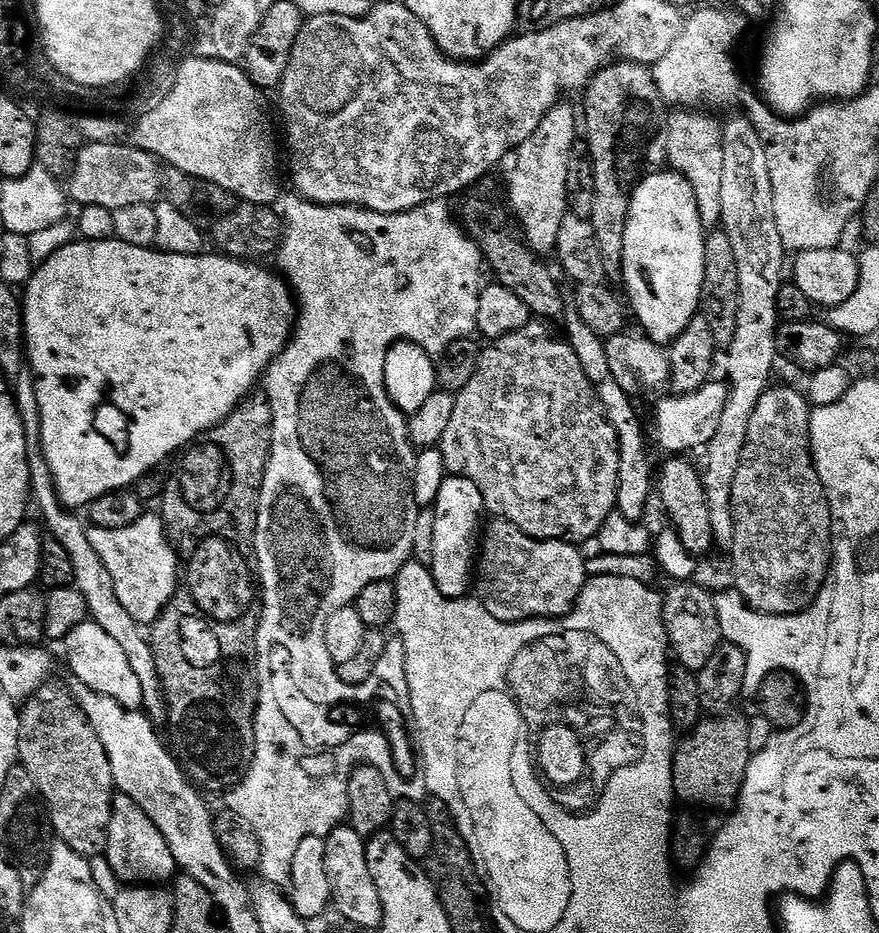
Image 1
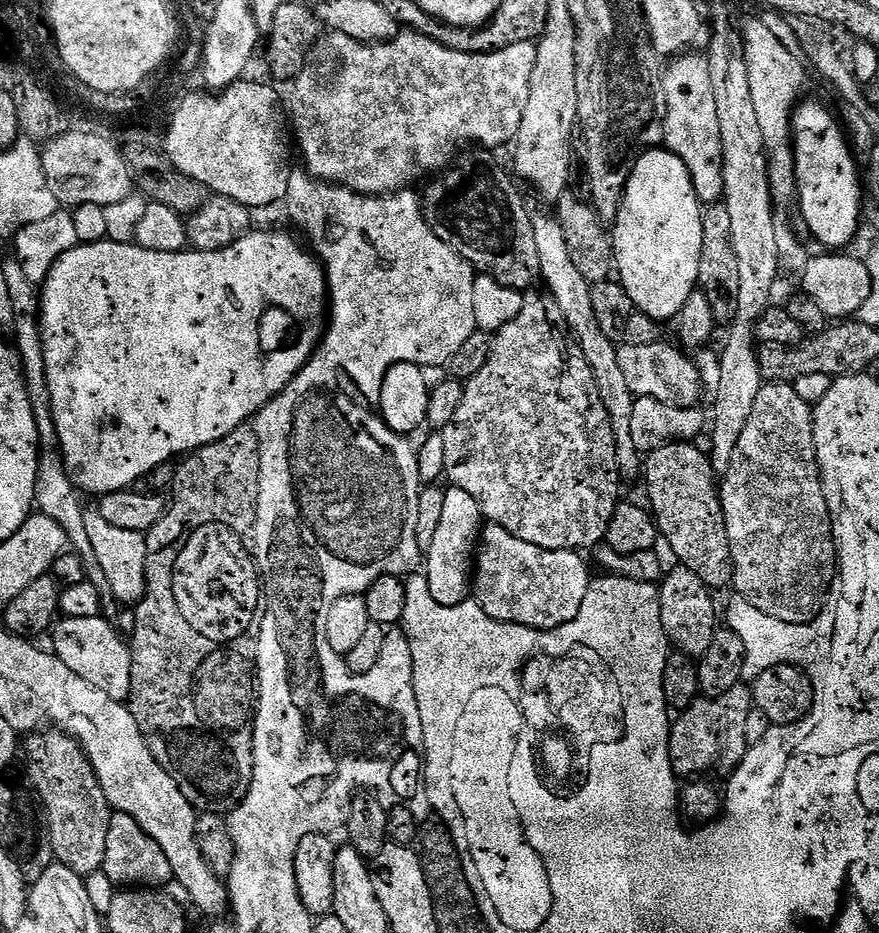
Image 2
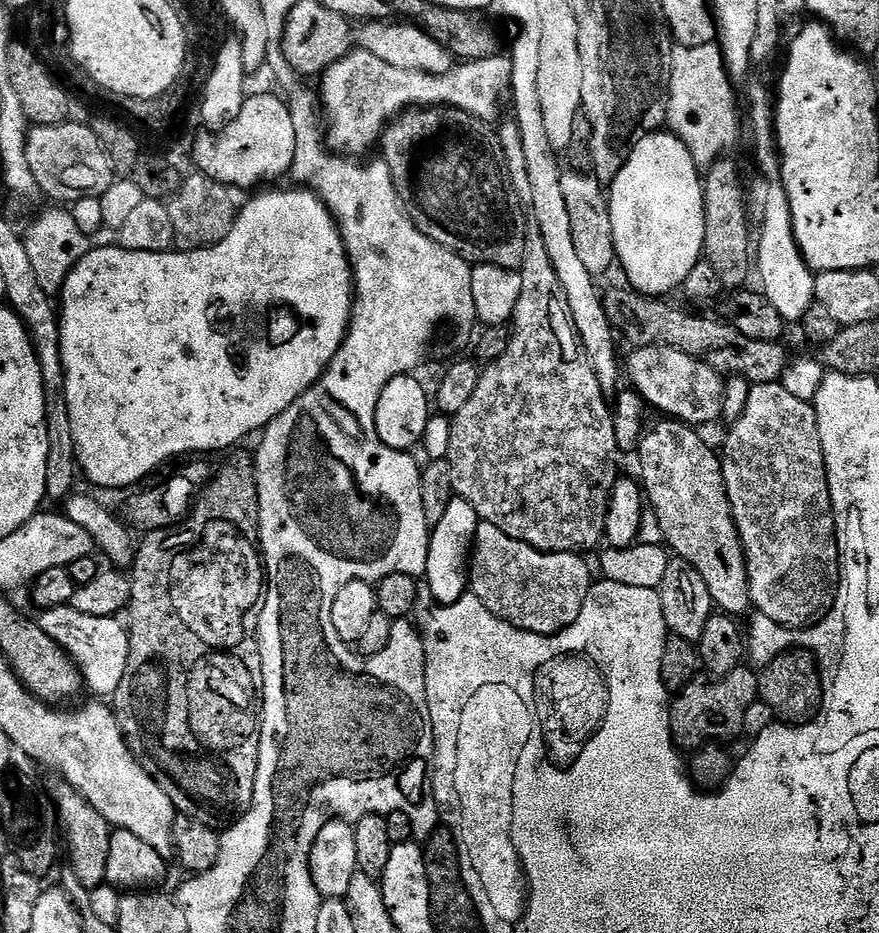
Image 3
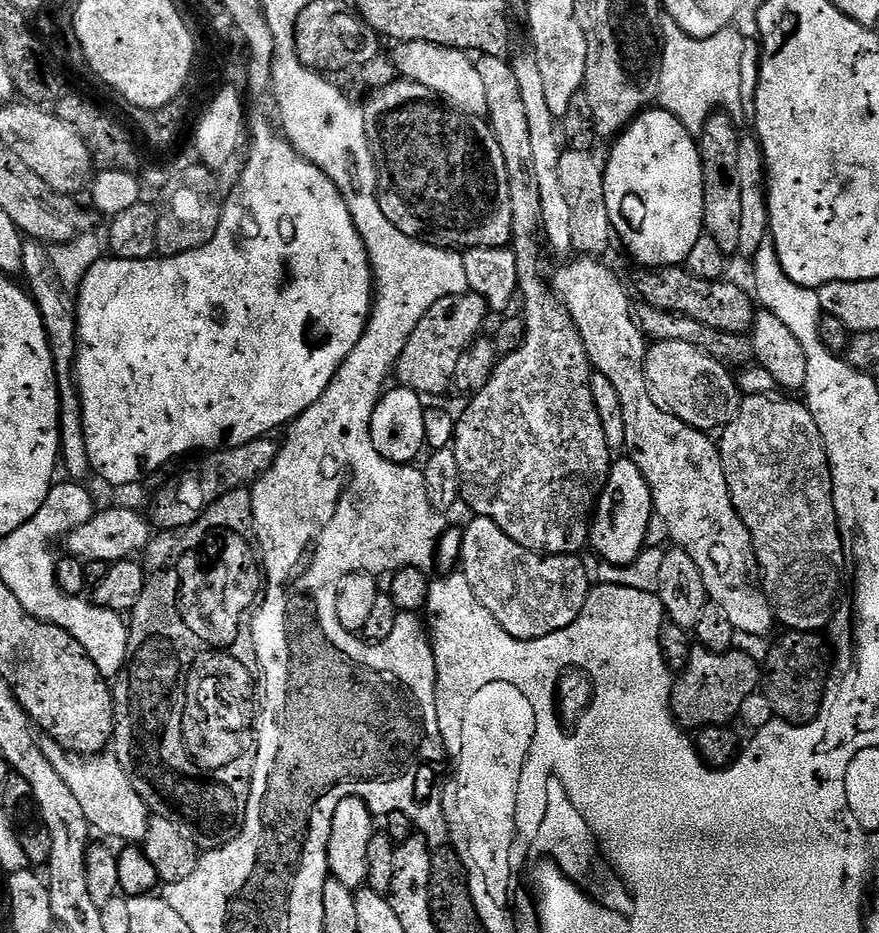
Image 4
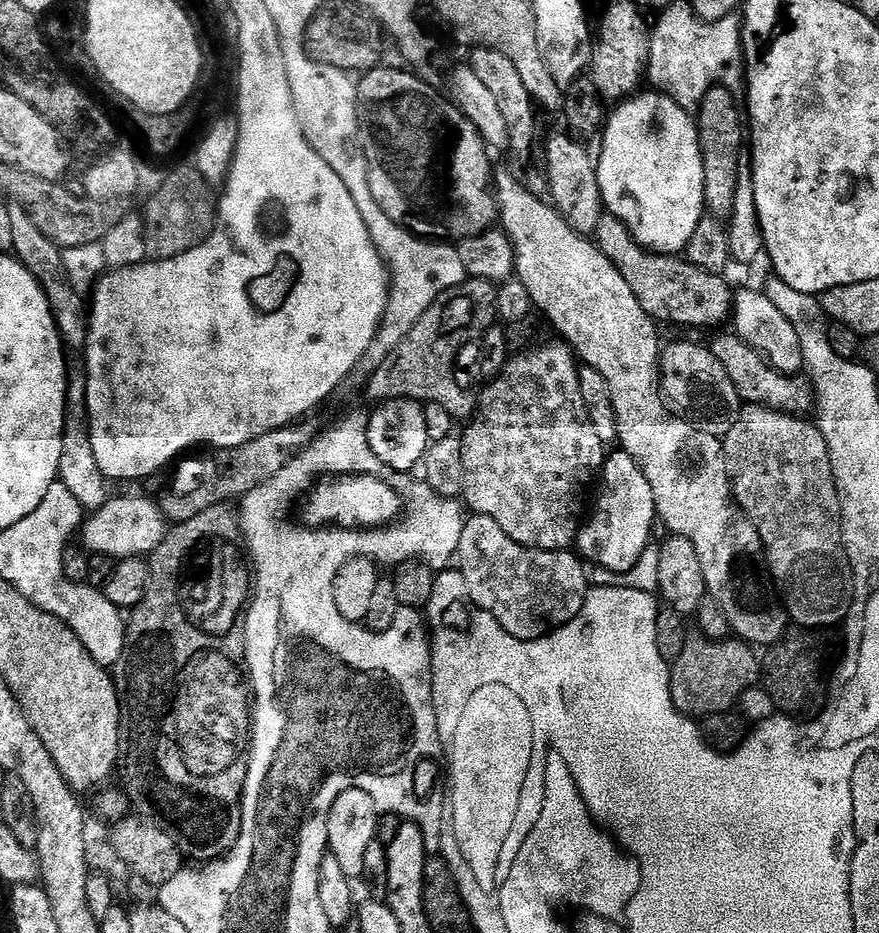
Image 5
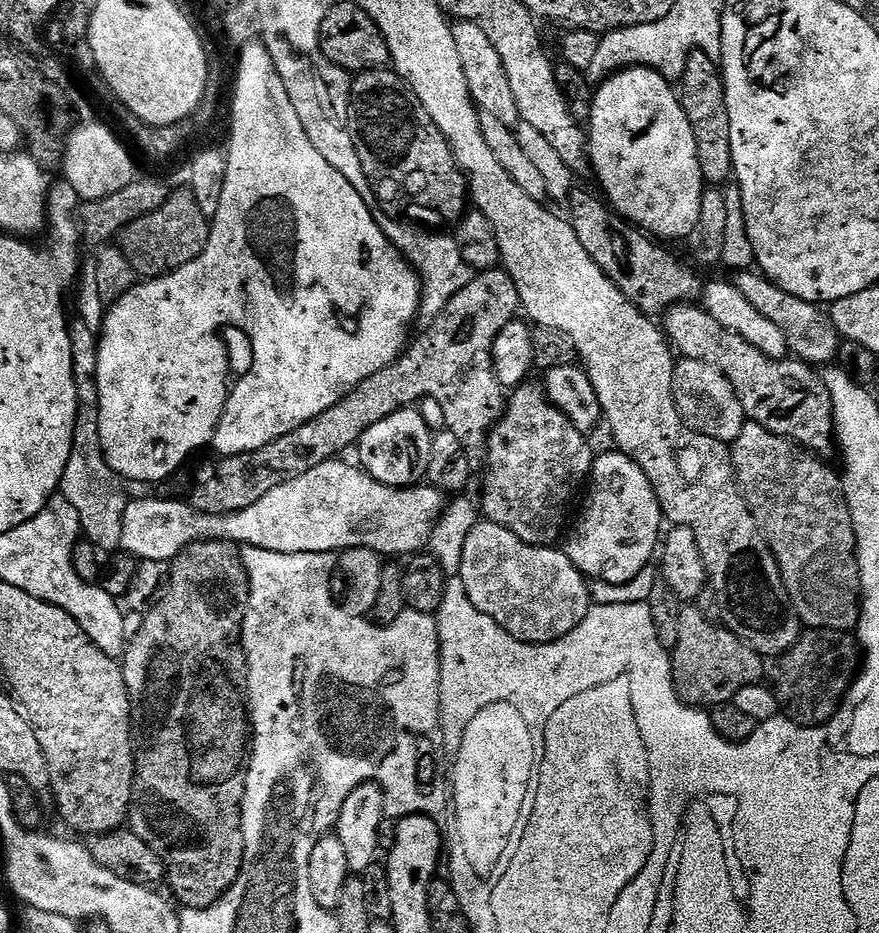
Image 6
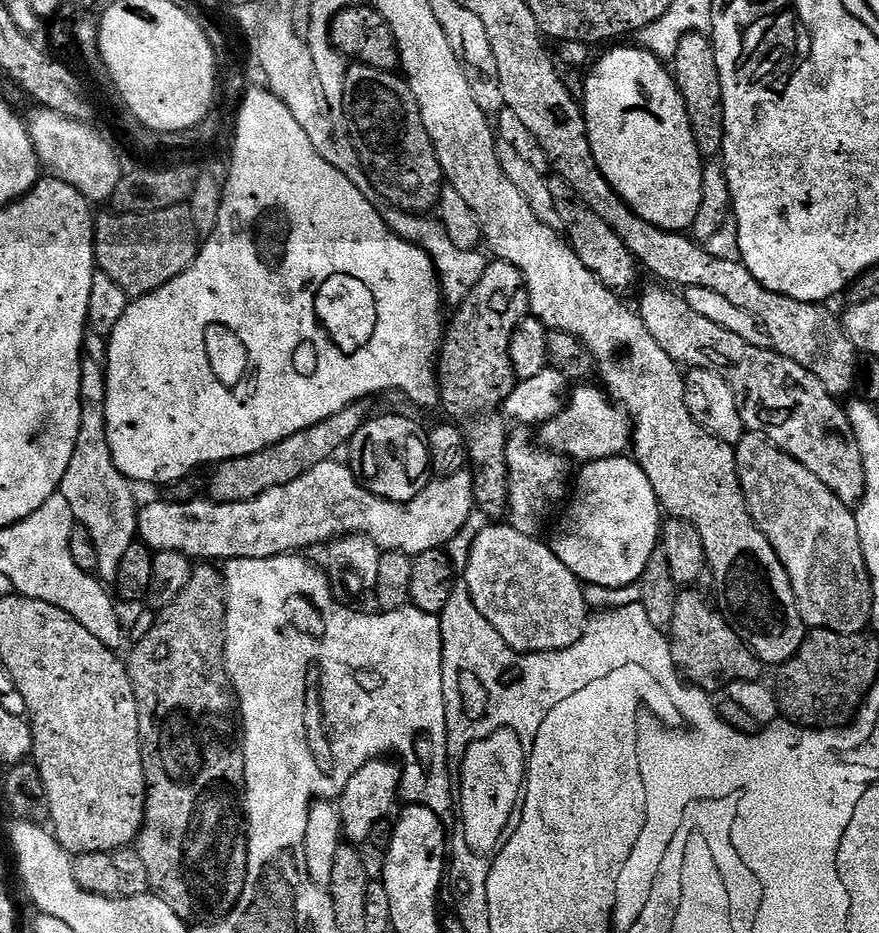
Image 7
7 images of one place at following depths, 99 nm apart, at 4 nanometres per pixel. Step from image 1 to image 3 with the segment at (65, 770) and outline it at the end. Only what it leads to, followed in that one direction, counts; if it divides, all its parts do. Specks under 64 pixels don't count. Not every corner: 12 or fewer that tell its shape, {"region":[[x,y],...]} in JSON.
{"region":[[74,786],[50,791],[70,871],[106,881],[113,829]]}

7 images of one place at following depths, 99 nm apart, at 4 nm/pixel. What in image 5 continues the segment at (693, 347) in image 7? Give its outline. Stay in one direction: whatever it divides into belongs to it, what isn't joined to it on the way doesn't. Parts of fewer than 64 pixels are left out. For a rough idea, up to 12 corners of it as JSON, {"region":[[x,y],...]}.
{"region":[[739,336],[718,337],[722,362],[745,405],[795,418],[817,407],[803,375],[772,368]]}

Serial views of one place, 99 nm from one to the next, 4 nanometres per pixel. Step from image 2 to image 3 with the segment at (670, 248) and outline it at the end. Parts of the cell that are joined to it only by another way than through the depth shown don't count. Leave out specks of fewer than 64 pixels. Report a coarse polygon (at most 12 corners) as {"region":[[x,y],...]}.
{"region":[[649,132],[608,197],[635,291],[683,289],[704,254],[690,150]]}

